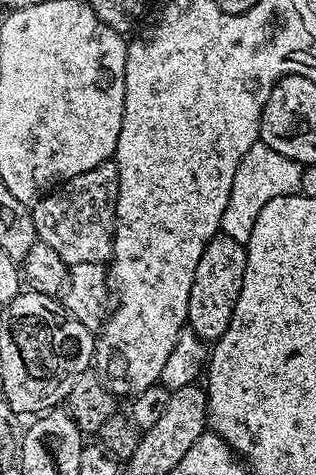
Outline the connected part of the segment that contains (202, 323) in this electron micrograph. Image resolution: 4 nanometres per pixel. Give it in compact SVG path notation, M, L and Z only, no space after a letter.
M218 233L208 242L195 268L191 297L188 300L188 327L204 342L214 342L227 330L235 316L239 296L244 293L246 245L226 234Z

